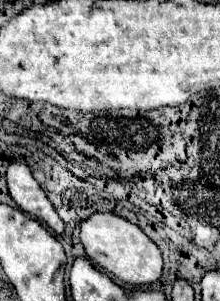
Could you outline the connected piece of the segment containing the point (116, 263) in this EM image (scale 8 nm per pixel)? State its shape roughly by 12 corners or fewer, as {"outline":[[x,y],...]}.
{"outline":[[114,213],[82,221],[88,259],[114,279],[152,285],[160,249]]}

